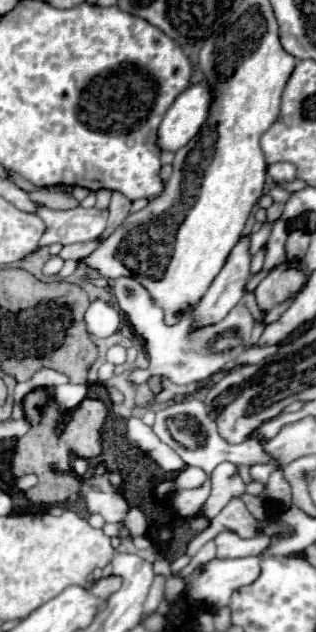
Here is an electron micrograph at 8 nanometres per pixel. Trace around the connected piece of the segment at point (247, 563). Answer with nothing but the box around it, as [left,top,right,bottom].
[187,555,263,609]

